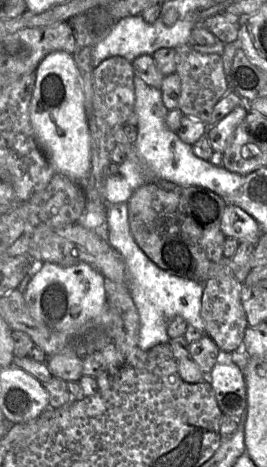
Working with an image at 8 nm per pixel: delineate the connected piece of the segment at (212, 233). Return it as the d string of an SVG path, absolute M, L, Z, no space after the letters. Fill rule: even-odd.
M146 183L137 188L128 201L130 231L140 249L159 268L180 278L205 283L210 267L224 259L226 236L221 231L221 220L227 205L206 188L190 186L165 191L155 183Z

